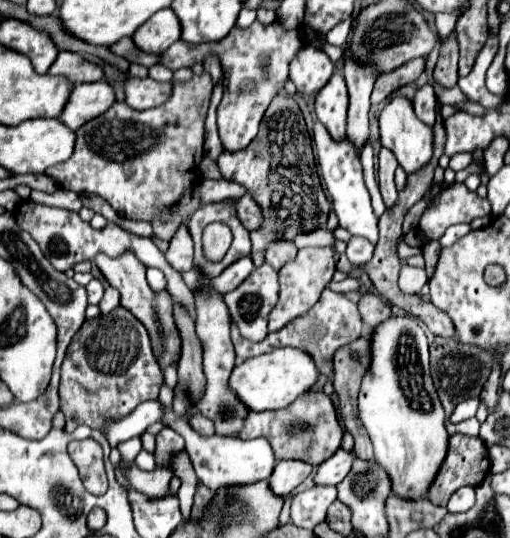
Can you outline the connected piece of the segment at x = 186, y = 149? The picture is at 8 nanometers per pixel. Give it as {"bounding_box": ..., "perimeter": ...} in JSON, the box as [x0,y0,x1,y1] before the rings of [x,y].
{"bounding_box":[47,73,213,221],"perimeter":[[[209,73],[193,75],[187,83],[173,83],[173,97],[161,107],[135,111],[127,103],[115,103],[105,115],[91,119],[77,129],[77,149],[71,159],[49,167],[47,175],[63,189],[75,193],[93,193],[103,197],[117,213],[135,221],[163,221],[165,211],[173,209],[197,181],[197,149],[203,149],[203,125],[211,101],[213,83]]]}

